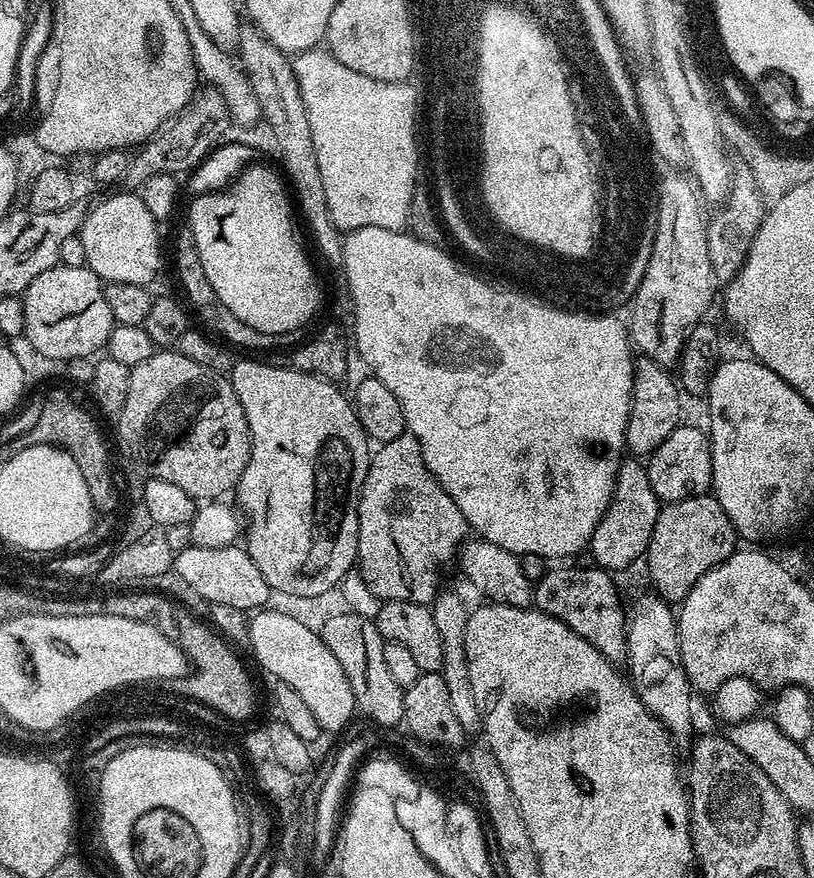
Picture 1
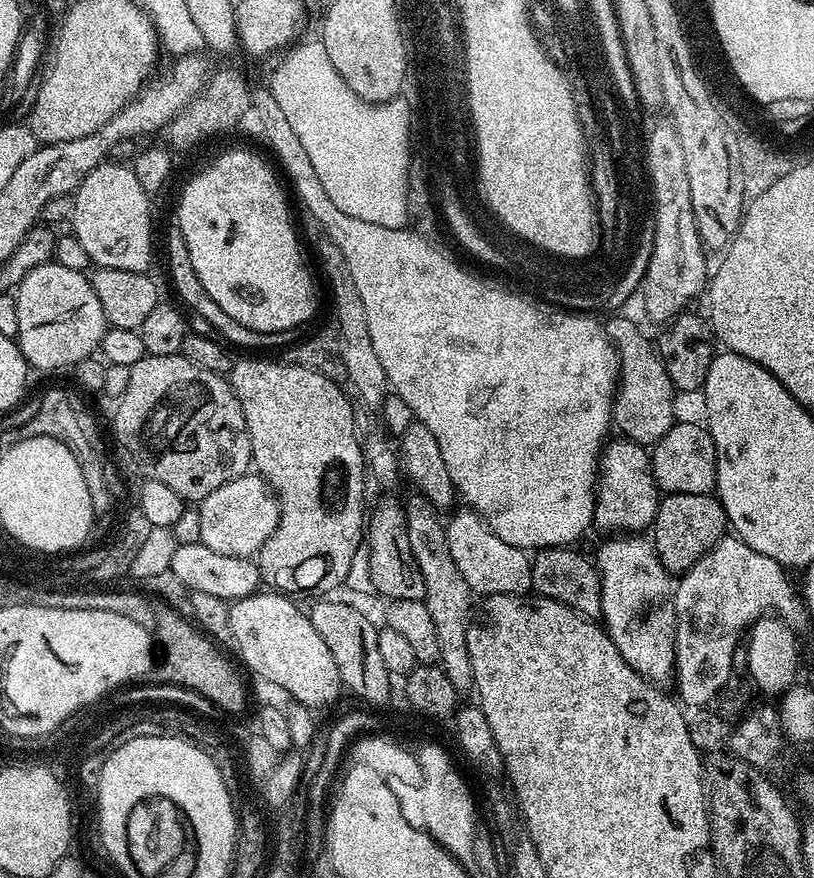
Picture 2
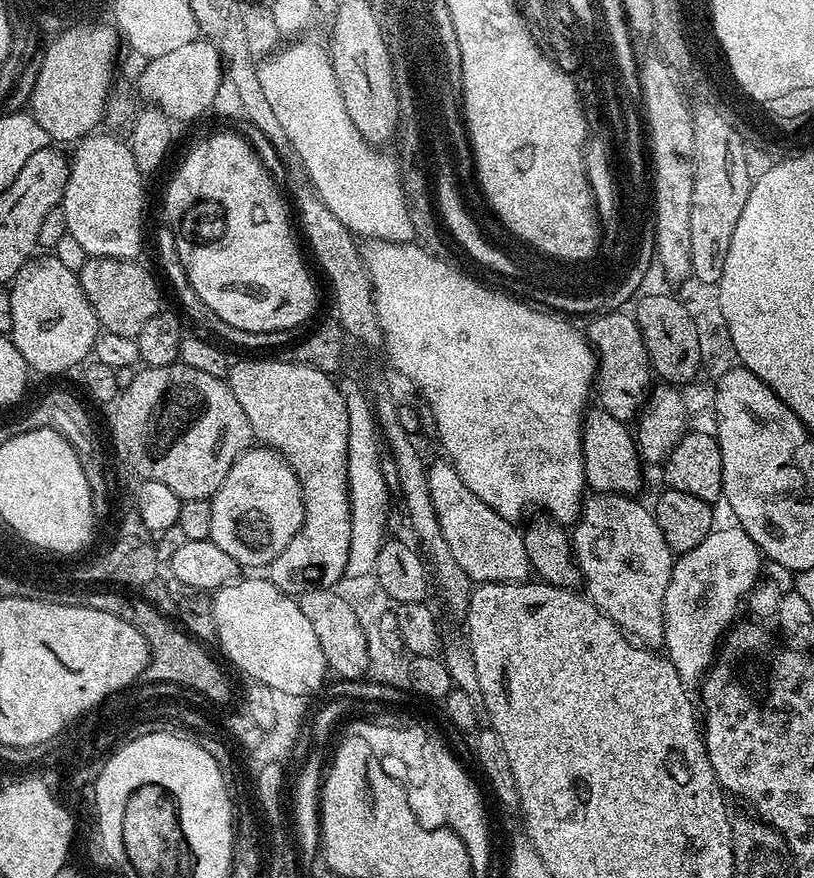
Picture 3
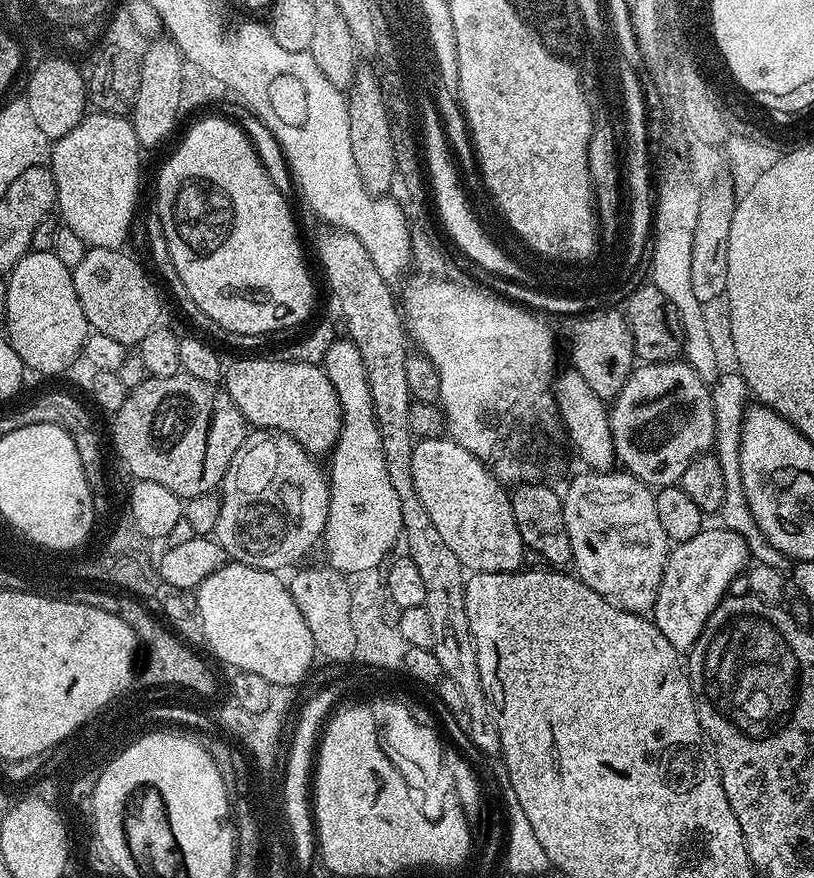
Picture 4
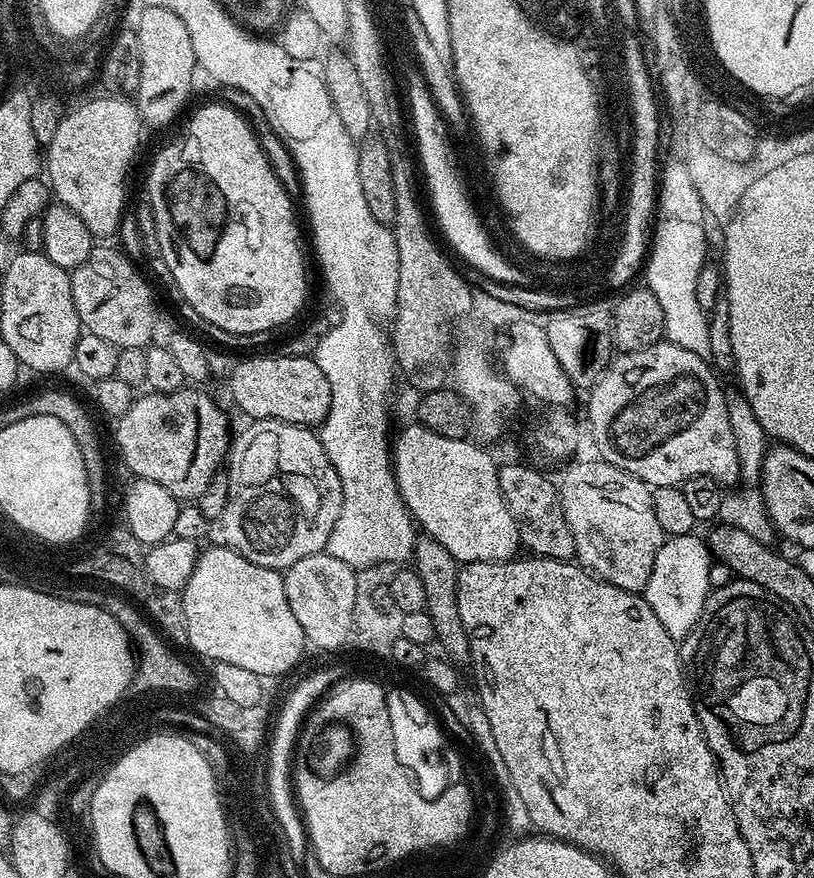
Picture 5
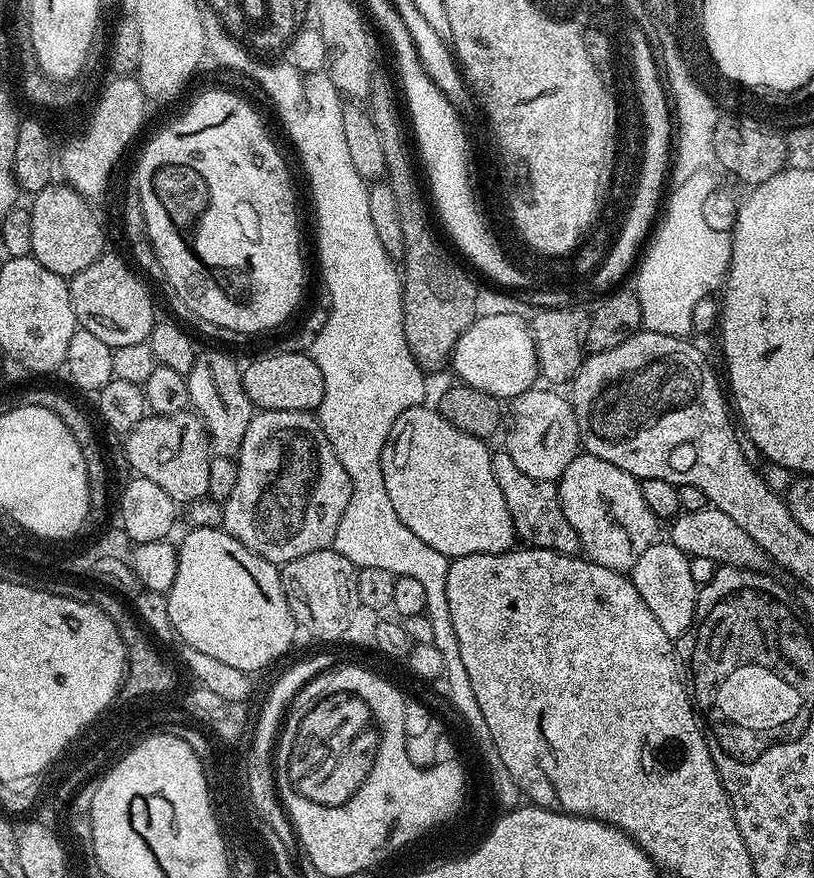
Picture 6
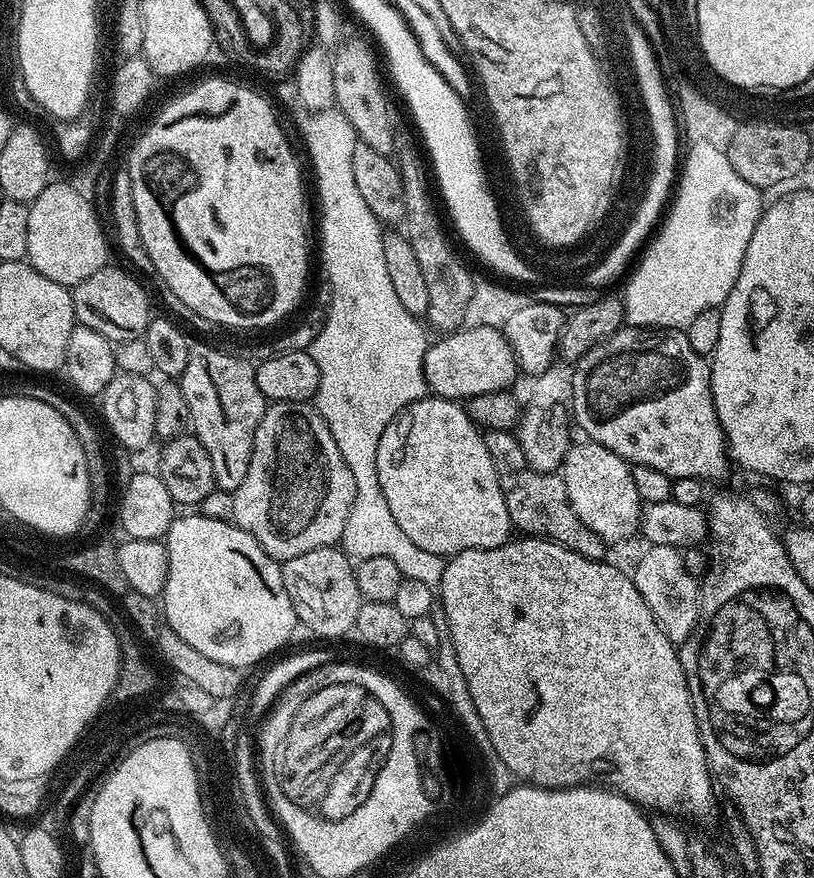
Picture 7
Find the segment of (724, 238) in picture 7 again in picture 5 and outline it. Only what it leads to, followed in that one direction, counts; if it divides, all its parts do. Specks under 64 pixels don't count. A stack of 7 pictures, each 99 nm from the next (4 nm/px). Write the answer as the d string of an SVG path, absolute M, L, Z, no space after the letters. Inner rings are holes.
M664 224L664 228L654 228L650 236L650 247L646 252L646 267L642 276L645 276L646 287L652 291L654 298L658 298L658 306L662 308L664 319L664 336L667 343L682 346L682 350L690 350L690 354L708 358L712 352L712 332L708 329L709 313L702 310L696 301L698 290L698 274L706 263L704 255L710 252L709 241L700 244L700 232L692 228L692 224Z

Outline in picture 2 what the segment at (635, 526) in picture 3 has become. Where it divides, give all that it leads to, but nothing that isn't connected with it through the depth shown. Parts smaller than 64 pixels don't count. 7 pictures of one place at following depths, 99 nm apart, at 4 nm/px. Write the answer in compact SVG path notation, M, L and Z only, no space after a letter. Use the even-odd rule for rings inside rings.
M608 538L594 555L600 573L602 606L600 616L608 636L618 646L618 654L649 682L671 681L676 670L676 602L673 577L662 566L656 549L648 538Z

